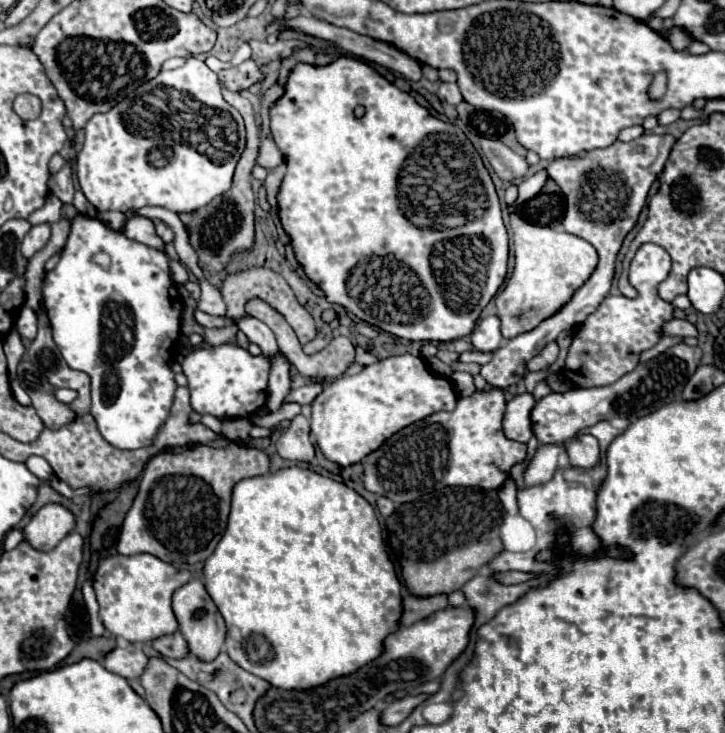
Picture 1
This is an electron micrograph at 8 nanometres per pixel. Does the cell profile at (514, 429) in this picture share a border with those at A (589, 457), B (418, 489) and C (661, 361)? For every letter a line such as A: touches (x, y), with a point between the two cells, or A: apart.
A: apart
B: touches (503, 432)
C: touches (529, 418)

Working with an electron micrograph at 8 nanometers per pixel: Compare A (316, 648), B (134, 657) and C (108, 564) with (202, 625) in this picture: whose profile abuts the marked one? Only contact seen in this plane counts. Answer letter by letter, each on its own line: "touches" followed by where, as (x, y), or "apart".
A: touches (218, 610)
B: apart
C: touches (171, 602)

